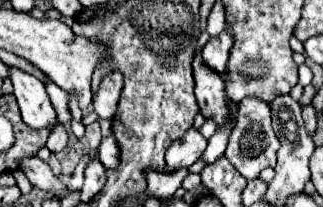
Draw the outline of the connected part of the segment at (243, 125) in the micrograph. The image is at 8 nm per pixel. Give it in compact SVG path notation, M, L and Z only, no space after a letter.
M241 100L239 110L235 114L235 126L229 136L229 144L225 150L225 156L235 166L235 170L241 176L249 176L253 180L259 176L263 168L275 166L275 154L279 150L279 138L275 136L271 128L271 110L267 104L261 104L261 100Z

